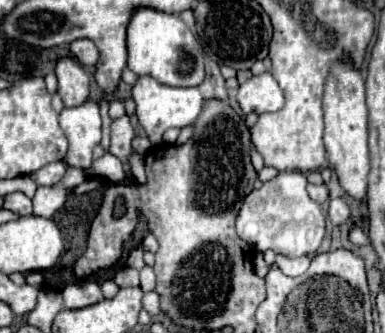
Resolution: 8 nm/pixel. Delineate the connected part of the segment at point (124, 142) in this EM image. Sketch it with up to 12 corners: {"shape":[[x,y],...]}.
{"shape":[[130,118],[112,120],[110,152],[123,162],[127,177],[132,176],[128,168],[130,142],[134,128]]}

